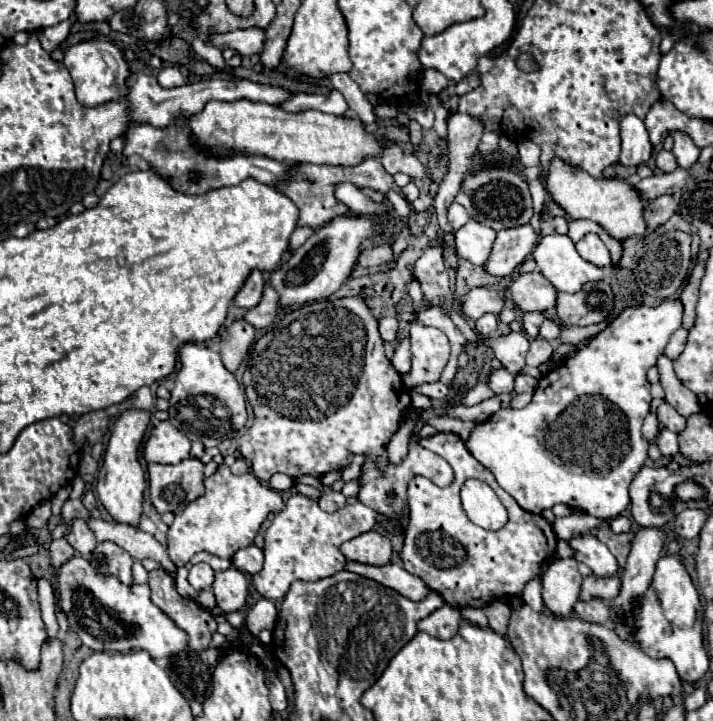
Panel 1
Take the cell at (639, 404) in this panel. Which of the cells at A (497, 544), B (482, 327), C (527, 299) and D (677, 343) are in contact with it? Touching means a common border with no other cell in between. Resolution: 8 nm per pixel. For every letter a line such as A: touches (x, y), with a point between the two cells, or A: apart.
A: touches (497, 482)
B: apart
C: apart
D: touches (669, 338)

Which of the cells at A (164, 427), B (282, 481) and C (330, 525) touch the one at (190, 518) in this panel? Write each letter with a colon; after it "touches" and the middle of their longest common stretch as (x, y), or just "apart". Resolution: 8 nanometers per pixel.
A: apart
B: touches (274, 489)
C: touches (281, 508)

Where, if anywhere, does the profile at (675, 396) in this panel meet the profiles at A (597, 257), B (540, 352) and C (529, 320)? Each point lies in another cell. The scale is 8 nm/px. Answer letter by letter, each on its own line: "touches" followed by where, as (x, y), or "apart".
A: apart
B: apart
C: apart

